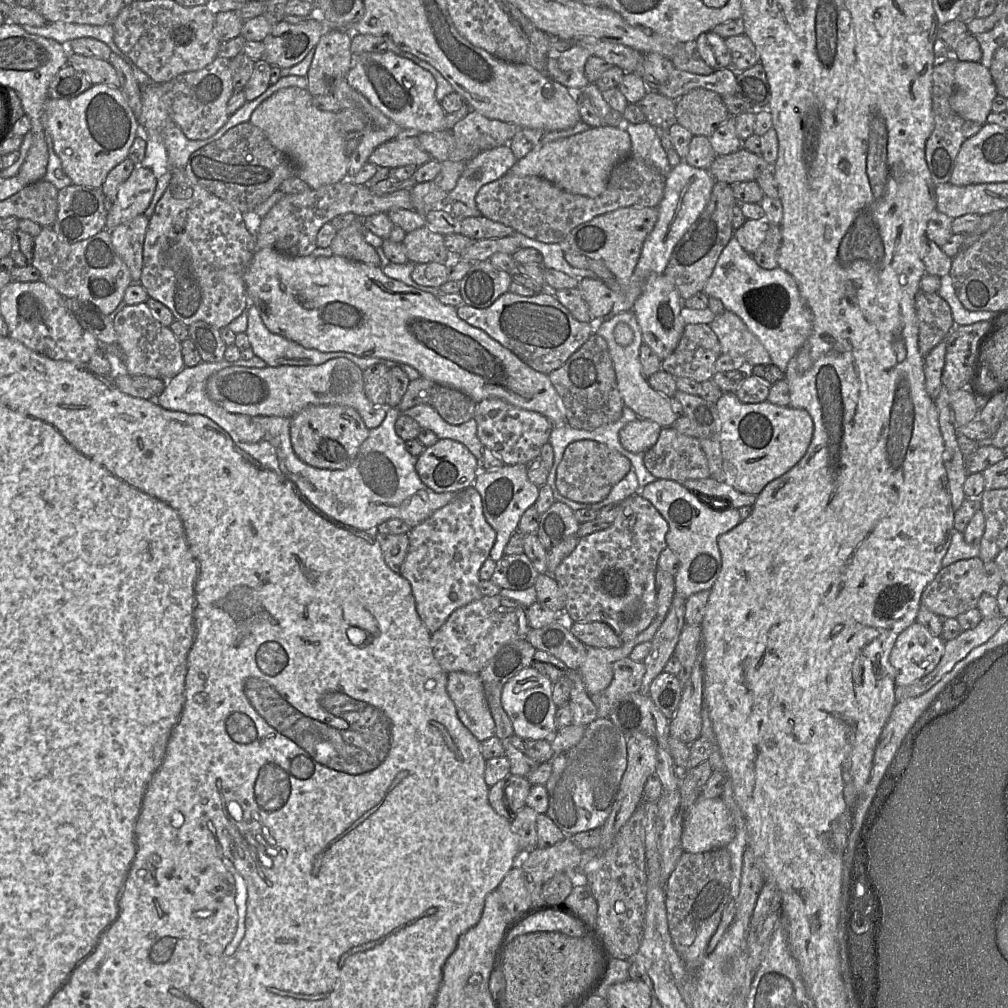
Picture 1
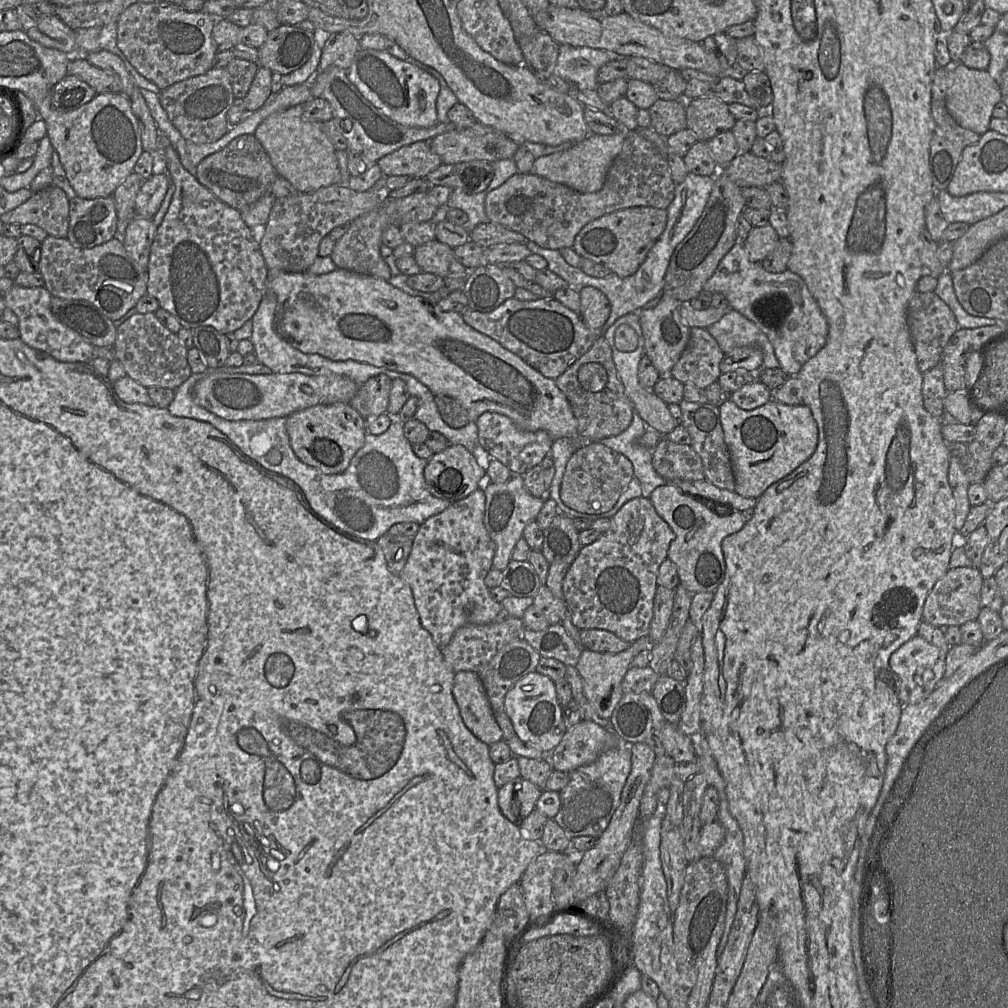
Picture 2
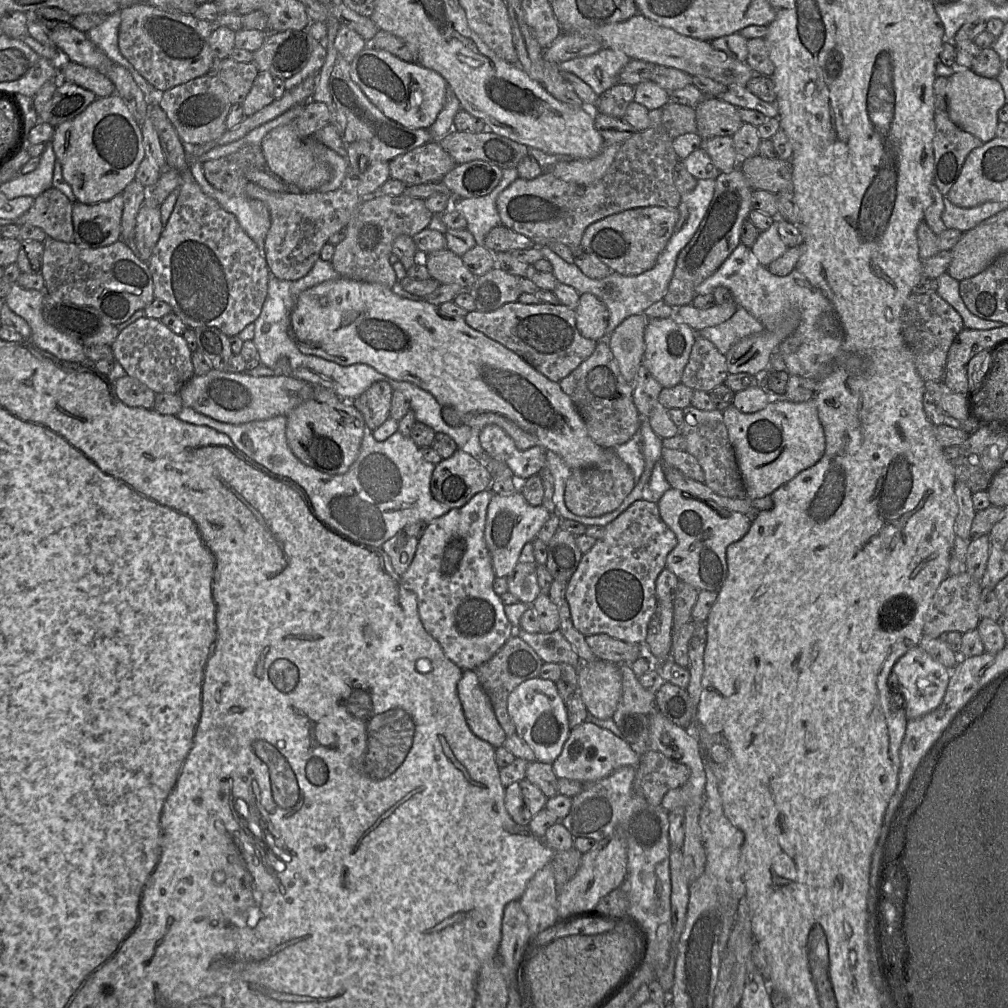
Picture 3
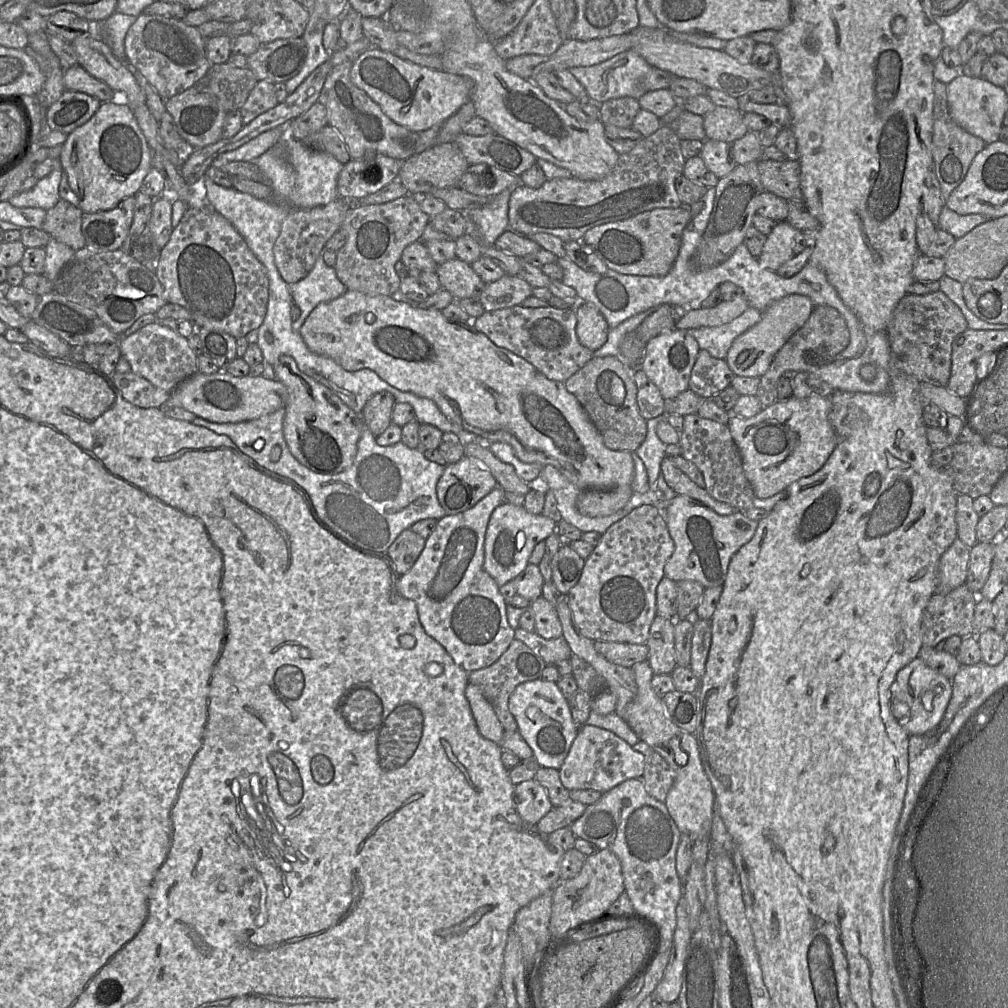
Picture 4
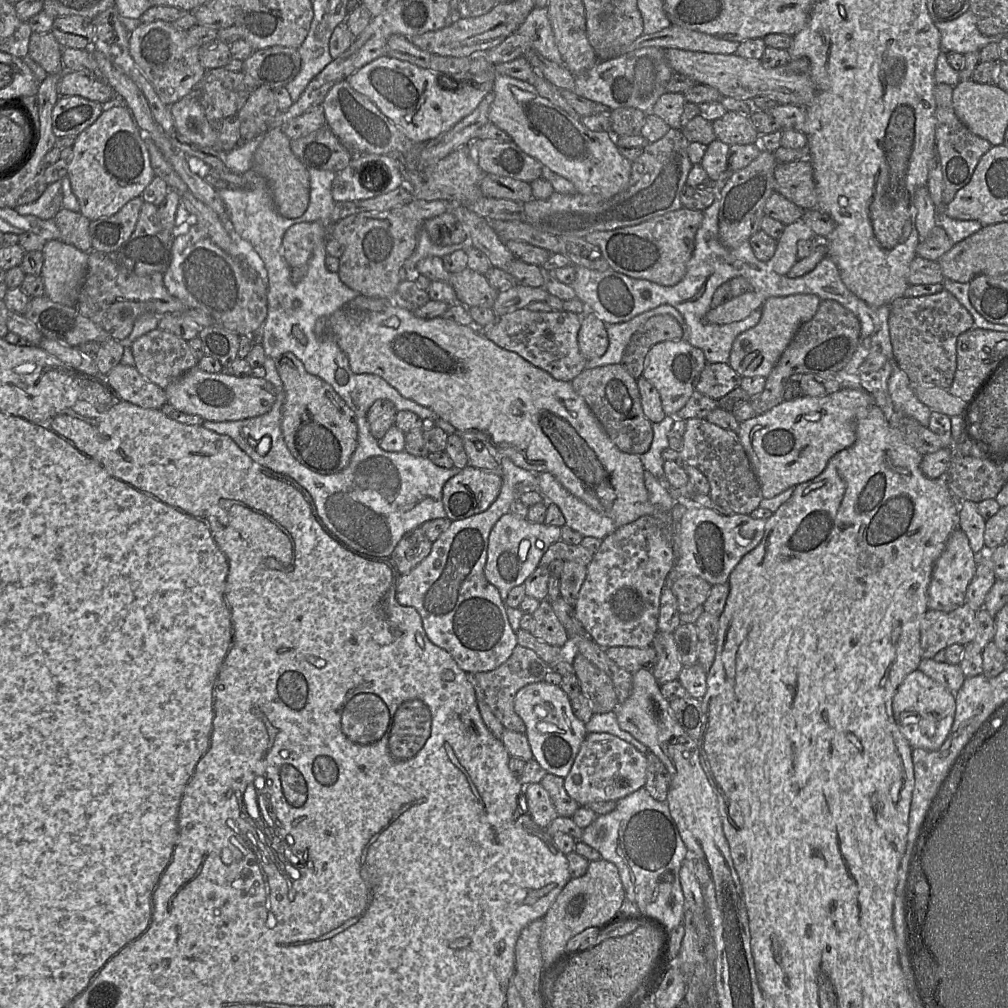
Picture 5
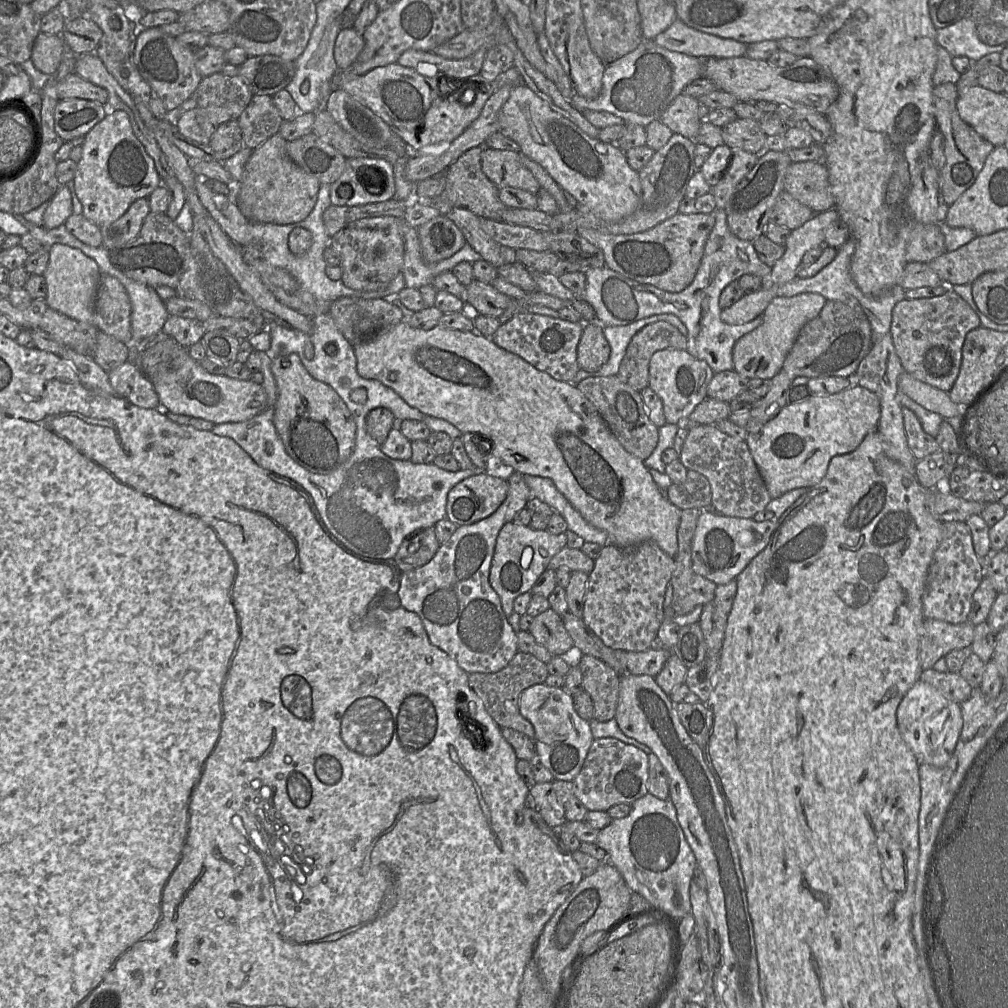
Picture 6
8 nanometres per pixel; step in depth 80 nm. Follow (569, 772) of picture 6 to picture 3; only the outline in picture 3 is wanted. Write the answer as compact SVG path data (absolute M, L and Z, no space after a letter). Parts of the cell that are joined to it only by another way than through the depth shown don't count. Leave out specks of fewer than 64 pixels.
M538 676L520 683L507 698L507 712L515 725L516 734L532 748L536 760L552 764L571 731L566 704L558 694L555 682Z

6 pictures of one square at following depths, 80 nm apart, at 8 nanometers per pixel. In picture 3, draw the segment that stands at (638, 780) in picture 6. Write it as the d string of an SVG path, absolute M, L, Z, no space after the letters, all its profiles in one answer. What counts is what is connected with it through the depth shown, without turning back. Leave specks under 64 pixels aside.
M584 721L571 729L569 737L565 741L560 755L552 763L552 767L558 778L572 779L586 784L605 778L623 766L637 768L640 761L641 756L622 737L616 736L610 730Z

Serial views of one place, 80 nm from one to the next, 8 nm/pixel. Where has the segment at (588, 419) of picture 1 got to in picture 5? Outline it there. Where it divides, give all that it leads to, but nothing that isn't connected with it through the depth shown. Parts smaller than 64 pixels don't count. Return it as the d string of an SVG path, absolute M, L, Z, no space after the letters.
M621 363L584 369L571 381L571 385L576 393L584 398L606 434L620 451L641 455L649 450L654 435L652 423L643 413L636 379Z

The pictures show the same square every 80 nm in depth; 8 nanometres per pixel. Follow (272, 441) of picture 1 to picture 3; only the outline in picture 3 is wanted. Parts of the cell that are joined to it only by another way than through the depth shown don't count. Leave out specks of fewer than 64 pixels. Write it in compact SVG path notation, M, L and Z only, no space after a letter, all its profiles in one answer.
M184 406L176 417L226 434L235 447L253 462L298 485L307 495L320 521L356 541L381 547L407 524L419 521L429 523L450 510L431 494L430 480L435 464L424 460L417 445L399 431L379 442L367 430L359 453L348 471L328 475L303 464L291 452L286 439L286 416L232 424Z

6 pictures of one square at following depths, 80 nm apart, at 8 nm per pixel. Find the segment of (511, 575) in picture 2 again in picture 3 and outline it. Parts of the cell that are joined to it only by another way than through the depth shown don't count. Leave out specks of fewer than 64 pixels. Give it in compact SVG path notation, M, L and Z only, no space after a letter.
M518 562L511 573L506 576L508 592L516 596L519 601L531 605L541 593L537 581L536 562Z

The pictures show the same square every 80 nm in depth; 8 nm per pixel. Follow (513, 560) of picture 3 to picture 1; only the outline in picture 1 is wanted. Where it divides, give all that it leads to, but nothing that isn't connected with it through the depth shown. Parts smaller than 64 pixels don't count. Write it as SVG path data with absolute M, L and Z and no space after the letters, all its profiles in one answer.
M525 464L504 465L498 470L480 470L476 475L473 487L482 499L483 515L496 533L494 545L489 558L497 562L504 555L504 548L511 535L518 529L519 520L527 508L535 505L539 488L527 476Z

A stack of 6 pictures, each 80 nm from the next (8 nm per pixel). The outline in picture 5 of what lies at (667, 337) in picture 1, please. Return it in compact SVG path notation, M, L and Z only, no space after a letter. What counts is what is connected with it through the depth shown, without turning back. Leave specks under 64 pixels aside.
M664 341L655 344L649 350L642 376L659 392L665 414L672 416L686 405L696 390L696 384L707 363L703 351L689 342Z

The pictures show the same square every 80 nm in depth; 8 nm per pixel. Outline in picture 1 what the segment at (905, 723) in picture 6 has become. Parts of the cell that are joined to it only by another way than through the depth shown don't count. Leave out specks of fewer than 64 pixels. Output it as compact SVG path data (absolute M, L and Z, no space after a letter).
M917 621L903 630L890 652L895 685L905 686L929 674L940 662L945 641Z

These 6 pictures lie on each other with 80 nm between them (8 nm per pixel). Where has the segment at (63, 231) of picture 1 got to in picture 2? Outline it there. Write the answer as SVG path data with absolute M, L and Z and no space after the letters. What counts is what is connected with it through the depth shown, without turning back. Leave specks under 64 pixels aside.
M113 196L69 200L67 239L77 248L93 248L113 239L117 232L117 211Z

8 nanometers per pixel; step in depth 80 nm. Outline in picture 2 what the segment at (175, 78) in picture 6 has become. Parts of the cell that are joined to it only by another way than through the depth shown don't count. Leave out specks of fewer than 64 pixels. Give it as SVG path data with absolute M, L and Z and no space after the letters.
M159 1L137 2L126 8L117 20L117 46L142 76L163 90L212 68L218 52L212 38L215 21L201 10L188 12Z

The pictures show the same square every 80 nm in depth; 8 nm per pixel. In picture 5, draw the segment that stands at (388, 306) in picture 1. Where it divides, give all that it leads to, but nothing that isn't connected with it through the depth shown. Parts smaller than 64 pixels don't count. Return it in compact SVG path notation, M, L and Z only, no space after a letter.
M391 305L382 312L353 311L342 307L330 316L321 317L316 321L315 334L320 338L332 338L339 348L347 355L350 369L355 374L375 374L380 376L389 385L395 388L401 396L416 402L417 404L432 410L436 417L450 423L457 431L474 432L482 434L490 448L499 456L509 458L516 466L525 470L540 474L548 472L573 496L584 502L600 515L611 518L616 527L629 524L641 516L652 515L663 522L667 522L670 513L661 512L649 499L649 493L644 482L644 465L637 454L628 454L620 451L611 441L605 430L587 405L583 397L573 389L571 382L554 379L546 371L532 365L518 354L502 349L489 340L475 324L464 326L443 317L433 319L421 319L412 312L399 306Z

